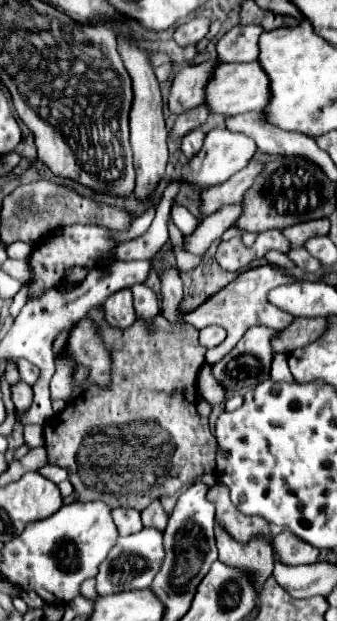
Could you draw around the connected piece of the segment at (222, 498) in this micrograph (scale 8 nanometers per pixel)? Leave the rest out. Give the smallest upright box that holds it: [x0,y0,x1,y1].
[208,483,270,541]

